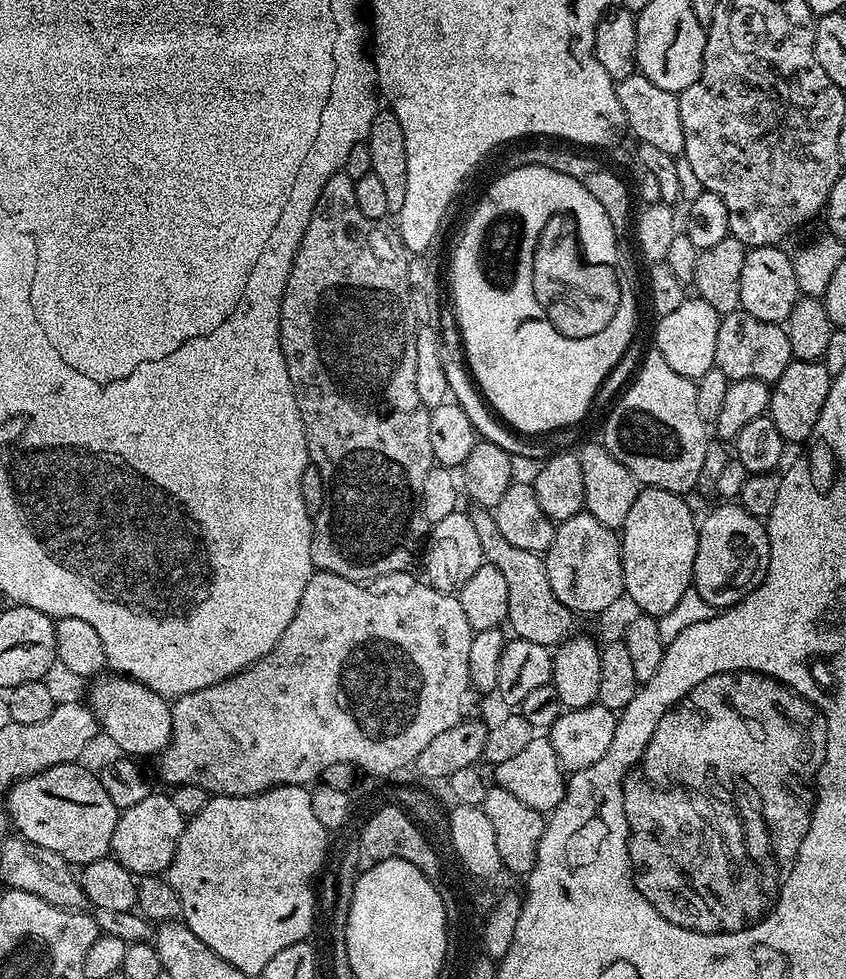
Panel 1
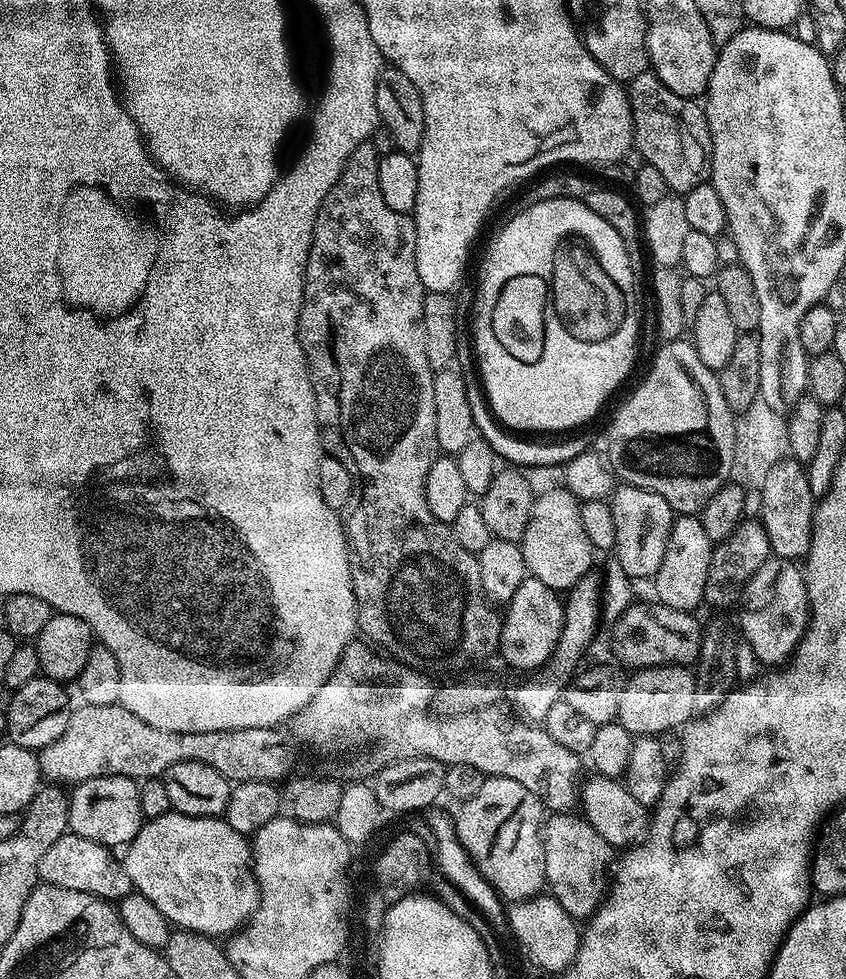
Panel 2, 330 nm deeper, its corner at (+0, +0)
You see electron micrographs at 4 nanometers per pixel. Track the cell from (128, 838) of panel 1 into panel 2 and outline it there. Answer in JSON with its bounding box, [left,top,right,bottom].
[122,810,260,938]

